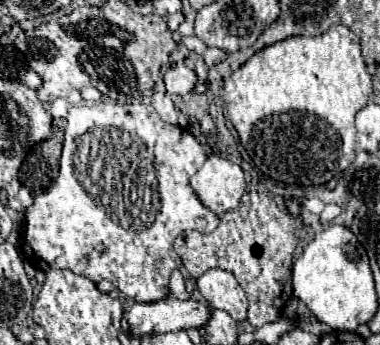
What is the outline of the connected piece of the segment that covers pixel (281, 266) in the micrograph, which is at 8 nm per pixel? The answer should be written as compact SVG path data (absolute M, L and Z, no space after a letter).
M253 190L243 194L236 211L220 217L220 225L212 233L184 231L176 237L174 247L192 277L200 277L212 267L234 273L250 303L248 323L262 327L264 323L276 321L280 309L292 297L292 255L300 231L300 225L294 225L292 215L280 211L271 194Z

